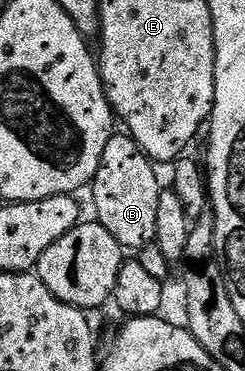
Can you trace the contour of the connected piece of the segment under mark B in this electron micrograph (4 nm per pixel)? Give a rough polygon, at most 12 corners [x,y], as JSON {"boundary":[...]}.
{"boundary":[[112,134],[89,187],[125,249],[155,238],[156,164]]}

